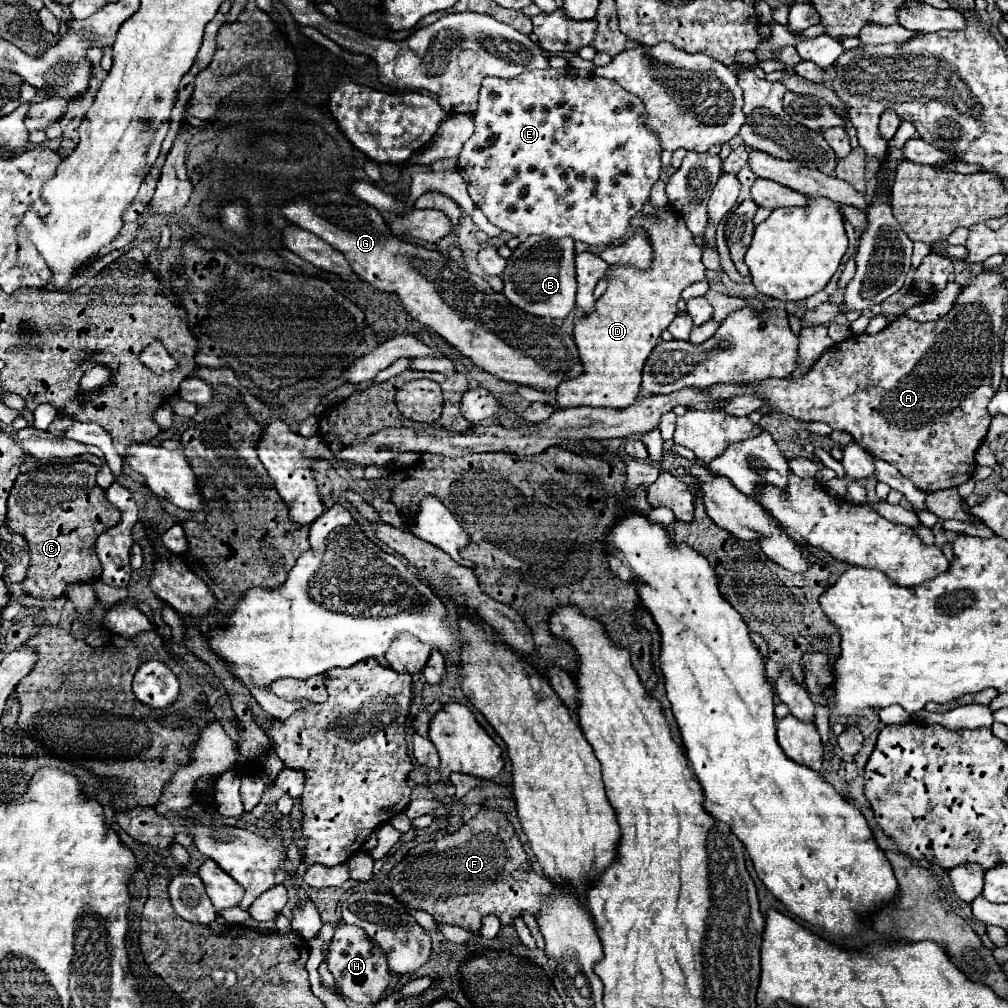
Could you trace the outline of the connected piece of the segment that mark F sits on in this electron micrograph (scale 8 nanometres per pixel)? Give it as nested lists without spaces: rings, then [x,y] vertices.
[[[482,809],[476,819],[456,833],[414,847],[392,871],[392,893],[412,909],[430,913],[438,923],[480,931],[484,915],[494,913],[502,925],[512,923],[522,911],[538,913],[542,897],[554,893],[554,885],[532,871],[530,859],[518,841],[512,823],[500,809]]]

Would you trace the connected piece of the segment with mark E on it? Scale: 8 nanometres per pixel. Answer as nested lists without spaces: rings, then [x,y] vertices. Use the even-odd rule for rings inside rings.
[[[544,69],[544,71],[524,71],[522,75],[514,79],[498,79],[498,77],[486,77],[482,81],[480,89],[480,103],[474,115],[474,135],[464,143],[460,155],[458,155],[458,171],[468,183],[468,193],[476,207],[488,217],[490,223],[500,227],[502,231],[508,231],[520,239],[526,239],[528,235],[546,235],[550,239],[558,237],[574,237],[574,241],[582,241],[586,245],[608,245],[608,241],[614,241],[622,237],[628,227],[630,219],[640,213],[646,199],[650,197],[652,185],[660,177],[660,151],[658,137],[654,137],[646,127],[646,111],[640,97],[634,93],[624,91],[616,81],[602,79],[602,77],[566,77],[566,71],[558,69]]]

